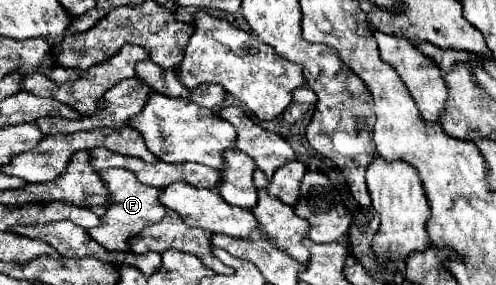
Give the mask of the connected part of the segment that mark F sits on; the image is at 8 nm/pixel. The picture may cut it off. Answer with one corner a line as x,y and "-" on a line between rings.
107,168
99,172
101,180
105,182
107,190
109,190
109,206
107,212
101,218
101,226
99,228
87,228
87,234
101,244
103,248
109,250
129,250
127,240
135,234
139,234
147,224
157,224
163,214
165,214
165,206
159,204
159,188
141,184
133,172
127,172
125,168

